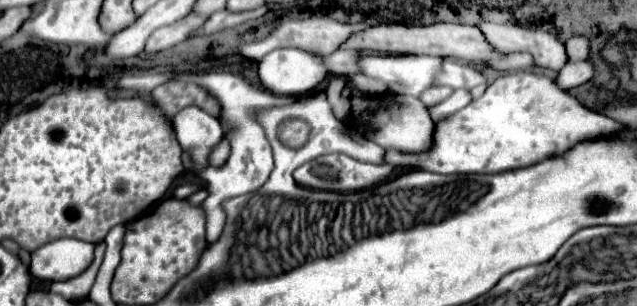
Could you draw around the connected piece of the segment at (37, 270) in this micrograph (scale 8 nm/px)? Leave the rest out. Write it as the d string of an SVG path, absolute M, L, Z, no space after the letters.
M56 239L32 253L30 271L38 279L58 281L80 275L94 261L94 245L80 239Z

